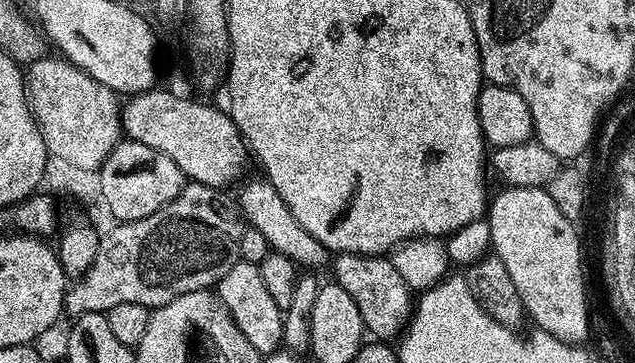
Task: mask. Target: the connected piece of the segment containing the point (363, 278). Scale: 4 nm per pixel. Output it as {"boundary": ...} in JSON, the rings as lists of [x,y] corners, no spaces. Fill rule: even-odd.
{"boundary":[[[339,253],[334,256],[333,267],[334,263],[334,282],[339,283],[341,289],[345,289],[345,293],[349,293],[349,297],[353,297],[353,301],[357,305],[357,313],[361,313],[361,321],[363,322],[364,328],[370,334],[372,331],[375,334],[372,336],[376,340],[391,341],[391,338],[395,334],[398,336],[408,326],[413,314],[413,292],[408,287],[407,282],[401,277],[401,273],[397,273],[397,269],[391,263],[390,258],[384,257],[383,255],[344,255]]]}

